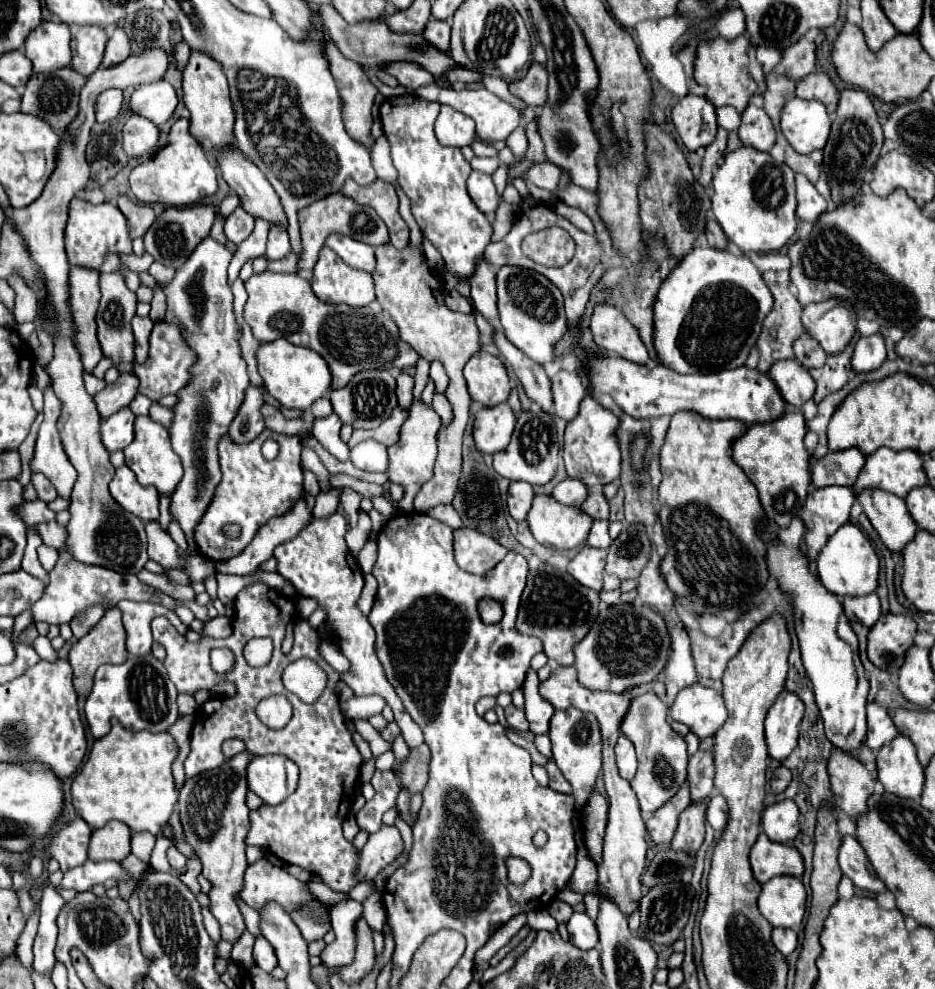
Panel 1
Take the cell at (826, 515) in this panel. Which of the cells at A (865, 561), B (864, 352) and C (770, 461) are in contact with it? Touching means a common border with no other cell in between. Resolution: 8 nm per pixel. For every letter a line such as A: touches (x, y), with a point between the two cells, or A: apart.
A: touches (839, 528)
B: apart
C: touches (802, 505)

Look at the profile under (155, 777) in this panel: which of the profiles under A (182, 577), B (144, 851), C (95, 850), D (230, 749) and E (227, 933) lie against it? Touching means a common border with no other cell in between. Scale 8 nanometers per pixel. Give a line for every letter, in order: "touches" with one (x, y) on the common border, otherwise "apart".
A: apart
B: touches (144, 831)
C: touches (116, 820)
D: apart
E: touches (177, 797)

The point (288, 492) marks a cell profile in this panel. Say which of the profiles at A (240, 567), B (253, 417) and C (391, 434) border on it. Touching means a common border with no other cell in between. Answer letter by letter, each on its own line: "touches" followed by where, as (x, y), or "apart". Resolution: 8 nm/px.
A: touches (262, 526)
B: touches (244, 442)
C: apart

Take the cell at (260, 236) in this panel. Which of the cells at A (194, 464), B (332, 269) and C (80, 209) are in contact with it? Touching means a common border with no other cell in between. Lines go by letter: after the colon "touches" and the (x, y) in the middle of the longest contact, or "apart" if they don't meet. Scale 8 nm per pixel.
A: touches (227, 269)
B: apart
C: apart

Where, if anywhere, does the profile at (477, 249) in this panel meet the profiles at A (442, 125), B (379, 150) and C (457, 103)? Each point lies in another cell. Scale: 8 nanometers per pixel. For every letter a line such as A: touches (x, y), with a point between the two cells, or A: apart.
A: touches (437, 138)
B: touches (391, 158)
C: touches (428, 100)

